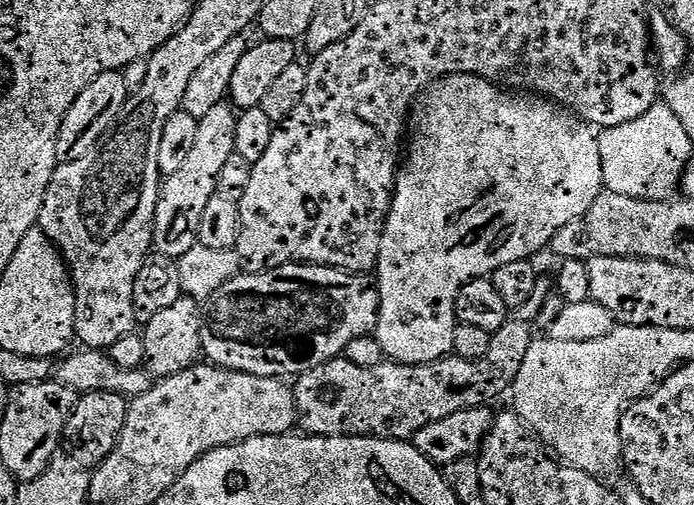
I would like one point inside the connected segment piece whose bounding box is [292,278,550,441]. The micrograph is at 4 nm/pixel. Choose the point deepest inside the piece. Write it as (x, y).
(391, 401)

